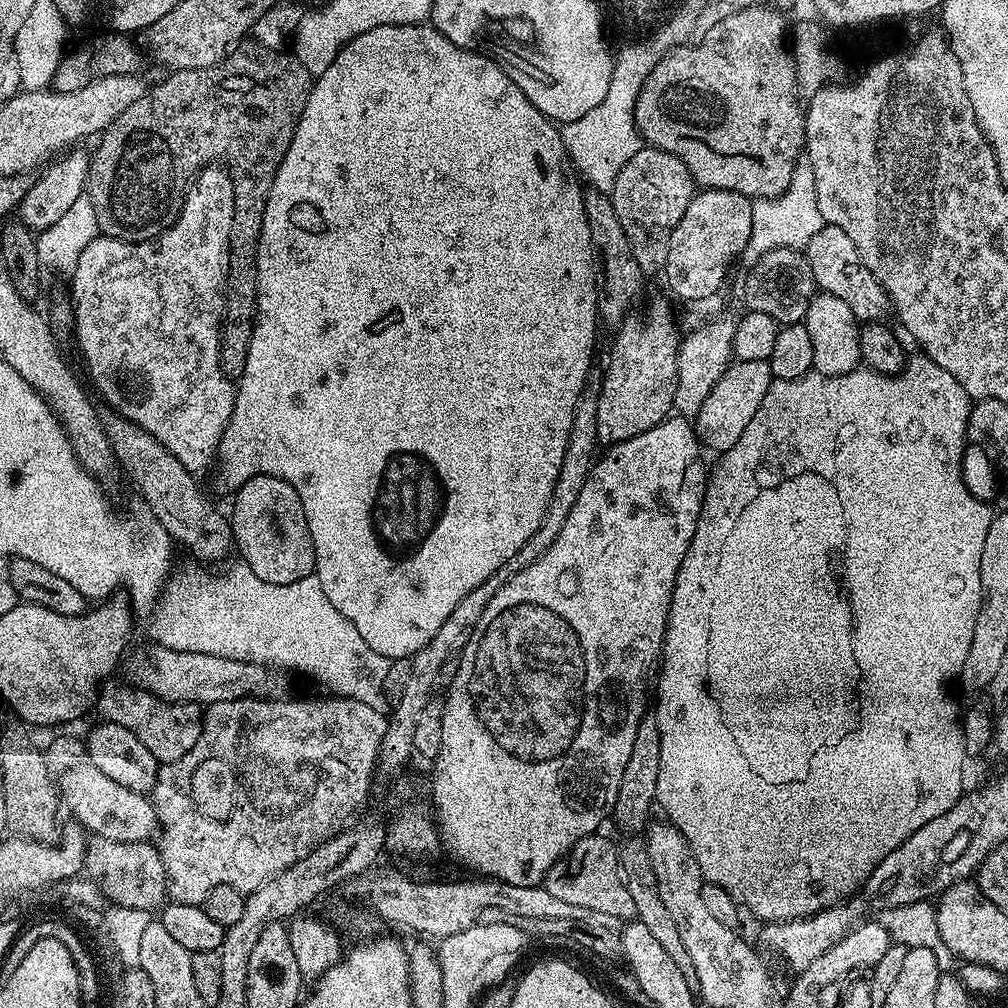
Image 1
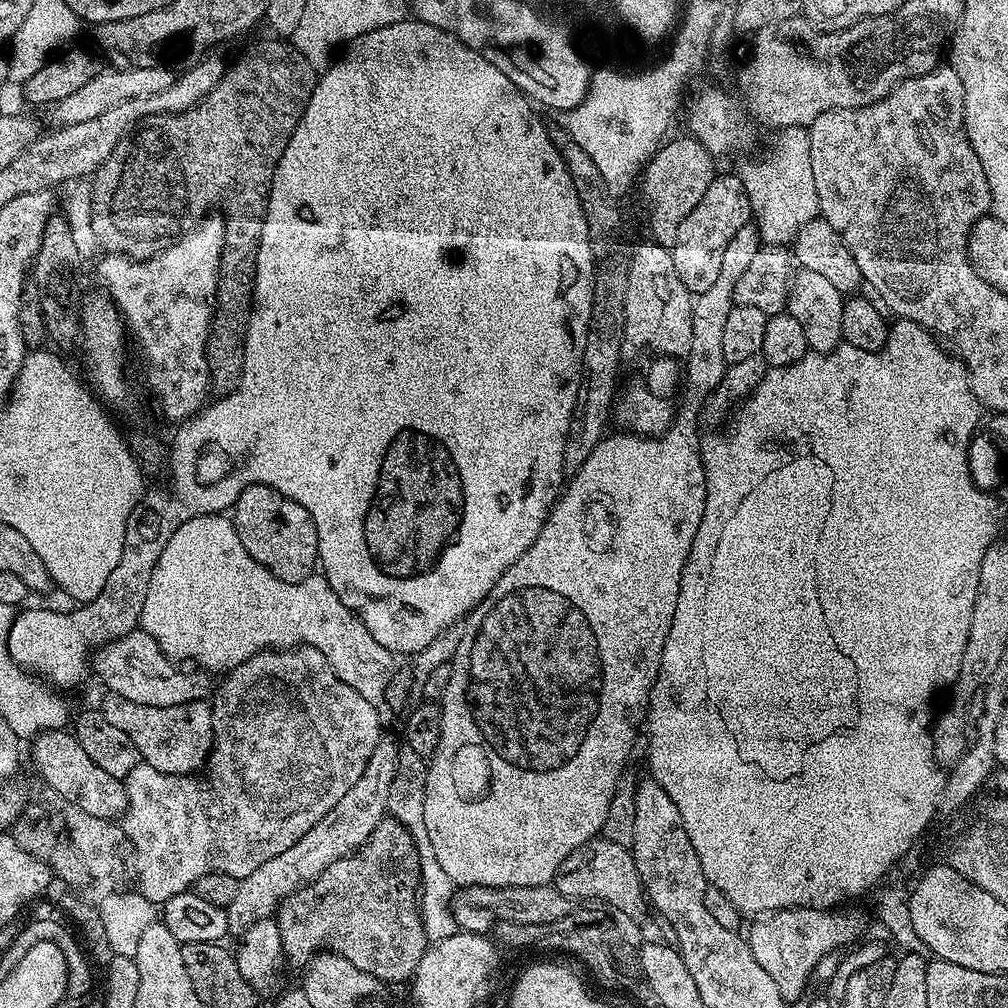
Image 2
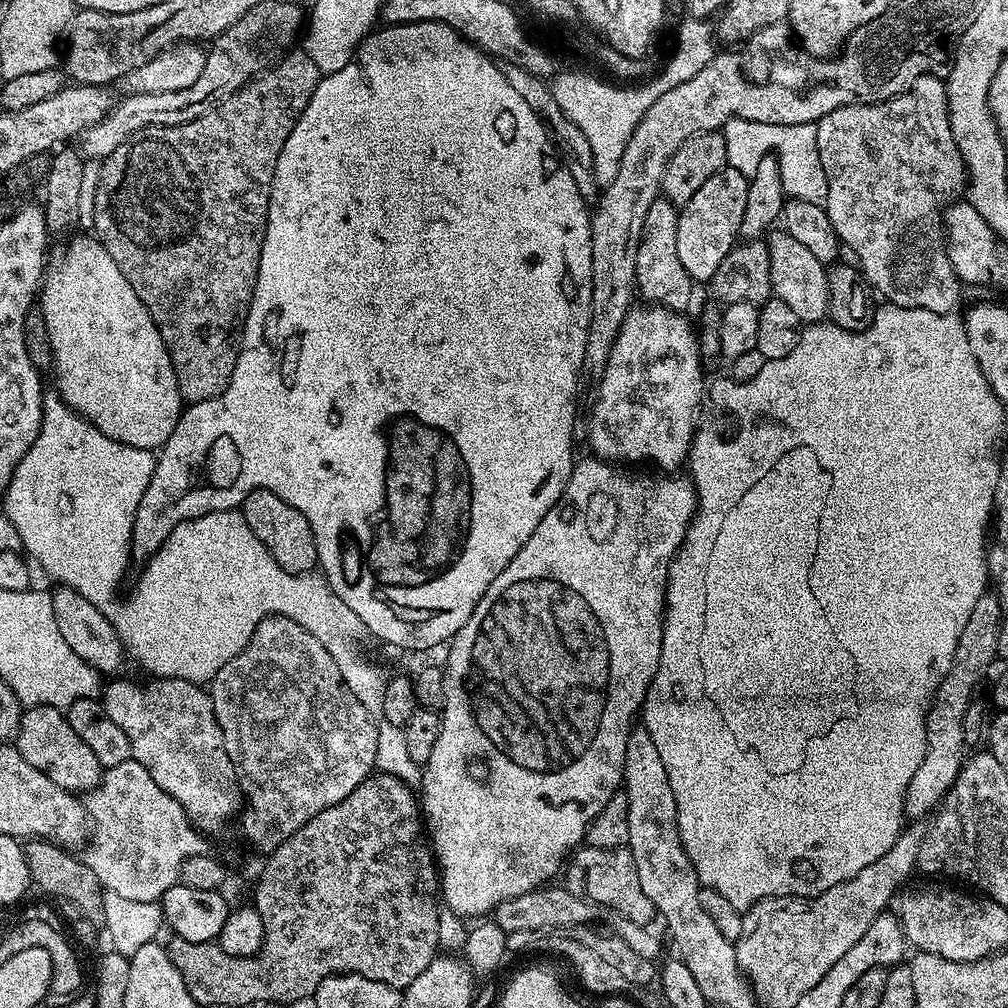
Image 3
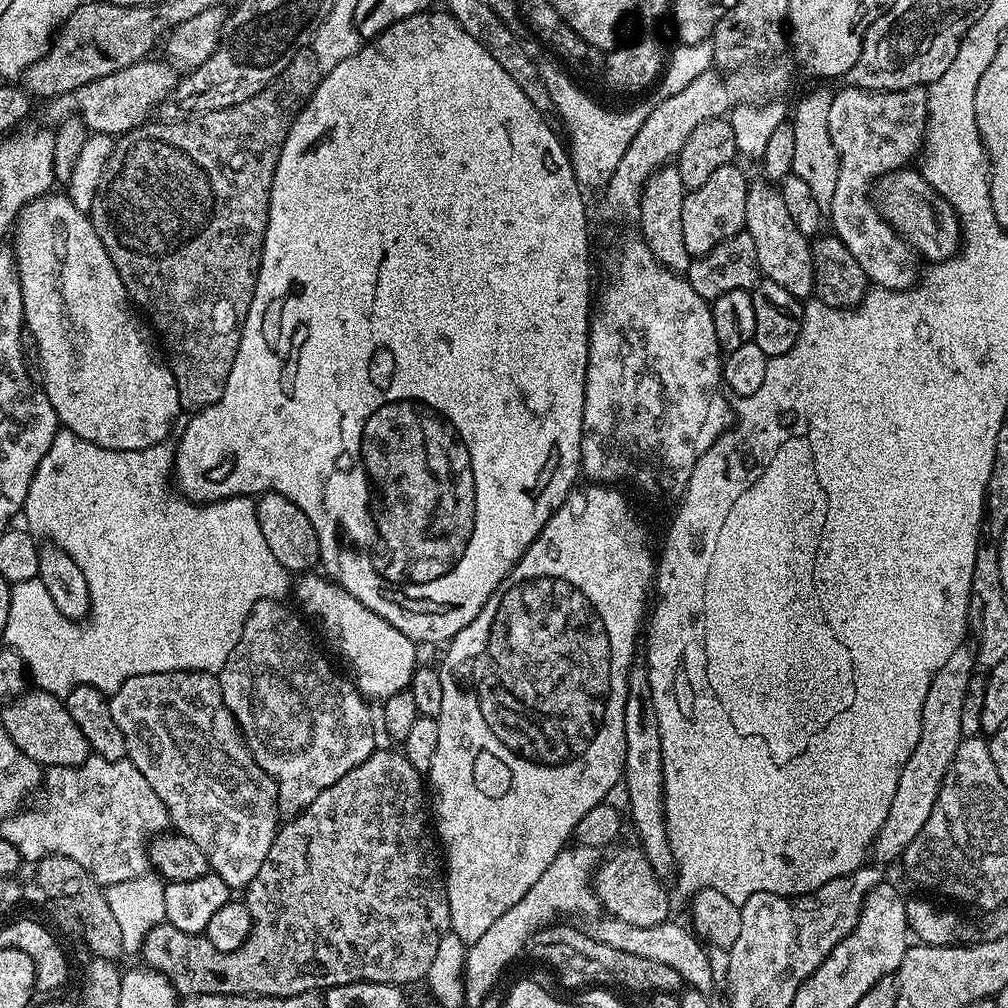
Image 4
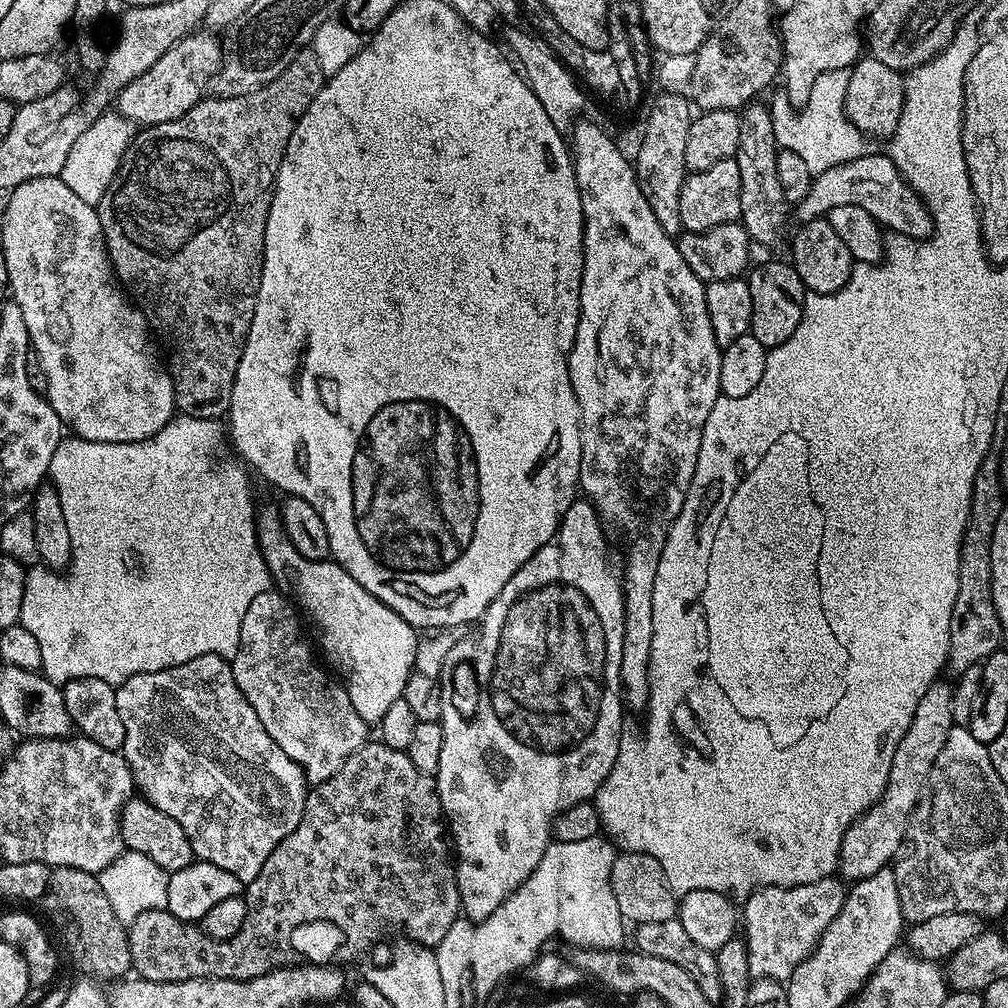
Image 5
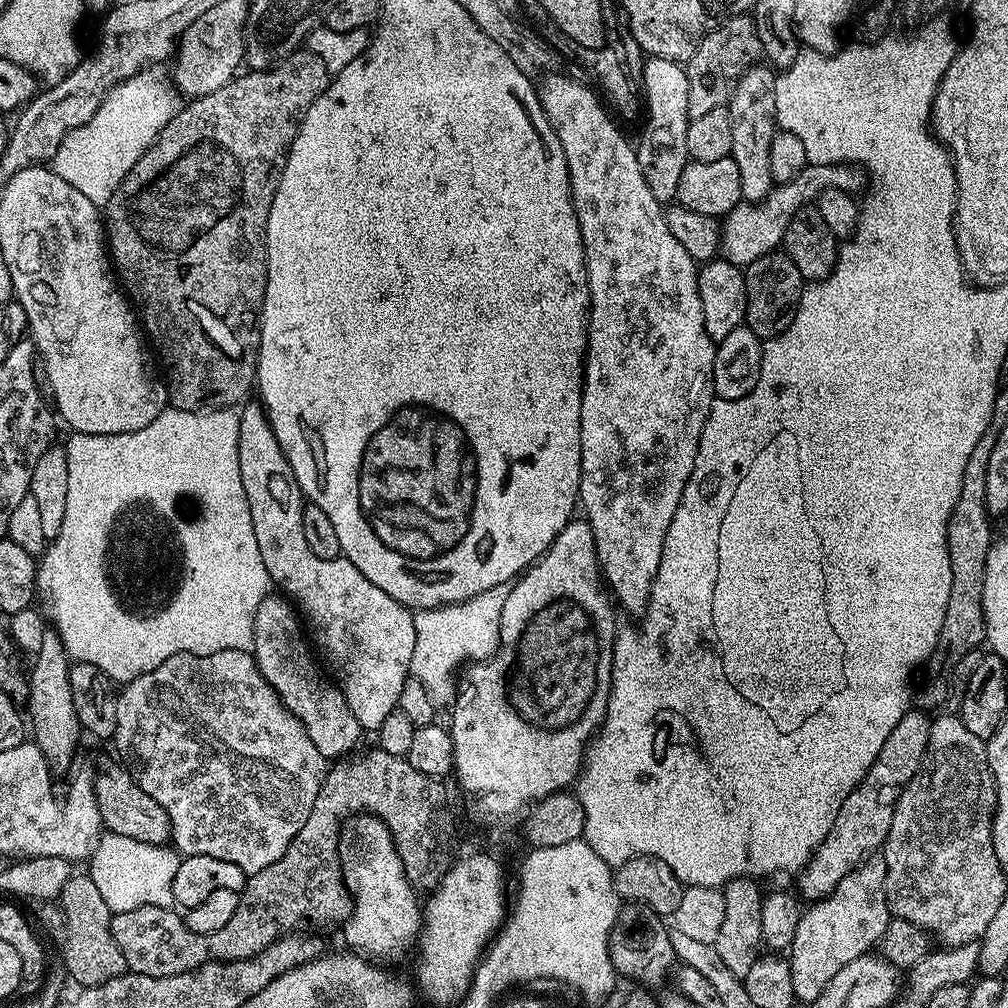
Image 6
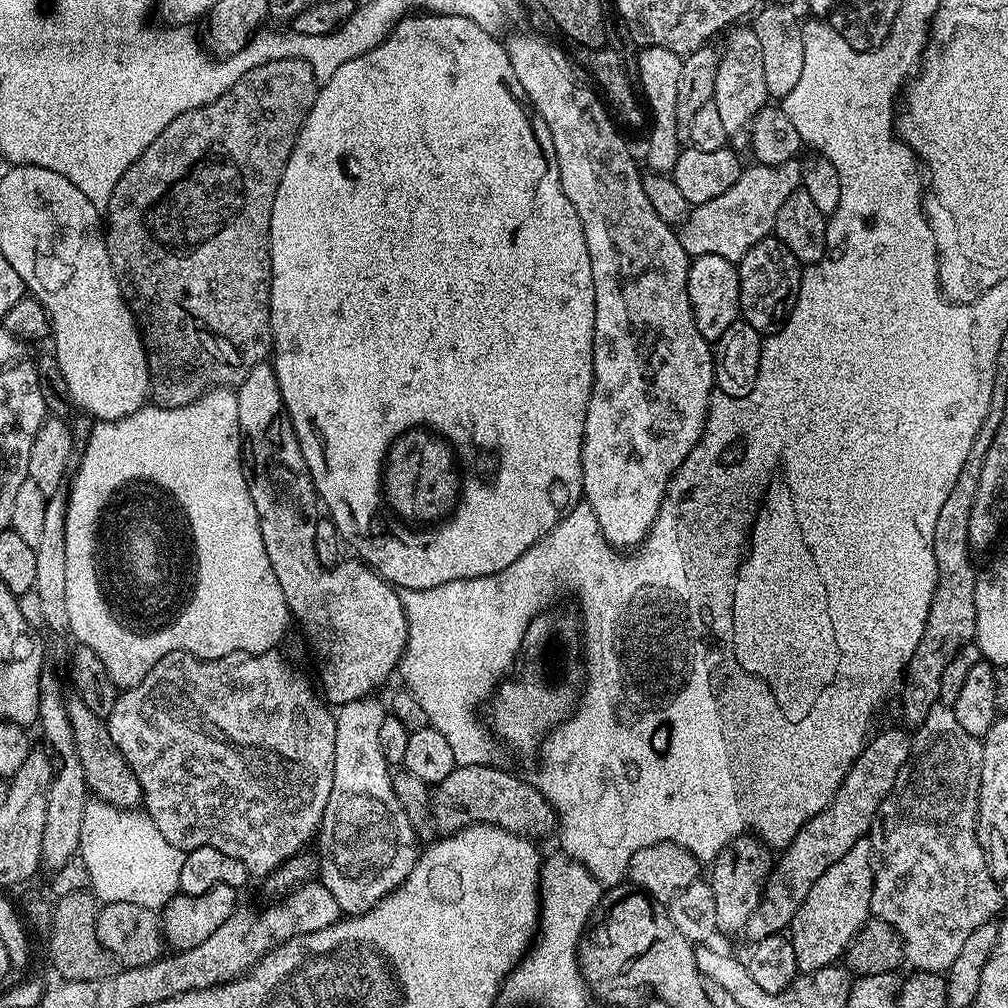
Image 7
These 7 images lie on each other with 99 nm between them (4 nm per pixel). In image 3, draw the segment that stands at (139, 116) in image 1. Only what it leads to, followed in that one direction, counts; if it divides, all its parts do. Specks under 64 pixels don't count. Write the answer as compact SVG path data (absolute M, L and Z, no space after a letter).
M303 50L289 51L272 67L244 84L233 96L227 96L225 100L203 112L198 118L178 126L150 126L130 134L120 143L118 150L114 150L114 154L107 156L99 165L100 177L96 180L96 197L90 205L94 235L106 250L106 254L114 258L118 270L122 270L126 282L134 286L134 294L138 294L138 298L160 327L164 345L168 347L168 353L176 371L180 395L188 404L218 398L222 390L226 390L234 374L234 366L240 353L240 337L244 334L244 323L258 282L260 251L264 245L264 235L268 225L268 199L272 193L272 179L278 162L278 154L282 154L282 146L286 146L286 138L290 138L290 130L294 130L302 110L306 110L321 79L322 73L318 70L318 66L314 66L314 58L310 58Z

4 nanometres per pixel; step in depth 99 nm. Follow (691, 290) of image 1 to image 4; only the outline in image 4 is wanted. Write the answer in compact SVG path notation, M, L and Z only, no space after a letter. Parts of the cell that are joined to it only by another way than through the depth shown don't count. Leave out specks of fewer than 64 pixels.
M733 162L722 166L719 170L714 170L714 175L703 186L693 188L685 195L682 202L682 239L686 242L689 257L704 256L710 250L714 250L714 246L718 246L745 231L746 194L750 180L749 177L744 177L744 172L738 165L739 163Z

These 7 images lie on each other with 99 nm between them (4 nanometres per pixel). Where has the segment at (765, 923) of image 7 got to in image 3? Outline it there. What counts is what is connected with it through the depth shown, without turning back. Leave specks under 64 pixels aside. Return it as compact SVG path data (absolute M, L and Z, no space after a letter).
M985 594L974 602L974 610L962 634L958 637L958 650L954 650L954 662L950 662L950 670L946 678L932 695L932 707L928 709L926 722L926 738L928 749L914 770L914 778L910 778L910 786L904 795L904 814L908 818L924 818L927 812L933 813L952 783L958 778L960 768L966 759L966 745L962 738L962 718L966 718L968 703L977 695L976 683L984 676L984 671L997 659L996 647L1000 633L1002 610L998 606L995 594Z

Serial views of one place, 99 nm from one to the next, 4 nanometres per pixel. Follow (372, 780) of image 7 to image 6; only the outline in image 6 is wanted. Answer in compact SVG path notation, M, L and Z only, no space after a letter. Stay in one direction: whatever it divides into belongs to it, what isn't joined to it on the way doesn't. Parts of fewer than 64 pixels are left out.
M357 815L343 829L340 841L340 869L344 871L344 884L354 897L352 914L343 925L344 940L349 944L345 945L373 962L400 960L411 948L413 951L422 927L422 904L421 901L416 901L417 889L406 874L391 830L377 816Z

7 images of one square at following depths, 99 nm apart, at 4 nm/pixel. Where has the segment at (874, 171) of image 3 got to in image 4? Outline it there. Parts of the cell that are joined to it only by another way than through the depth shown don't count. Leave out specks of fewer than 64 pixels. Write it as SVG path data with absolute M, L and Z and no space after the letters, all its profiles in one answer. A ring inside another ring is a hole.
M923 85L892 92L867 92L864 88L844 86L836 97L828 100L828 104L830 140L843 161L868 160L870 169L883 174L909 165L919 155L928 123L928 93ZM840 182L834 190L833 202L830 205L830 224L831 220L831 231L844 243L846 250L850 250L854 258L858 258L858 266L862 266L862 270L875 287L889 288L892 292L907 292L917 283L917 253L903 236L899 236L886 223L871 195L852 196L851 186Z

